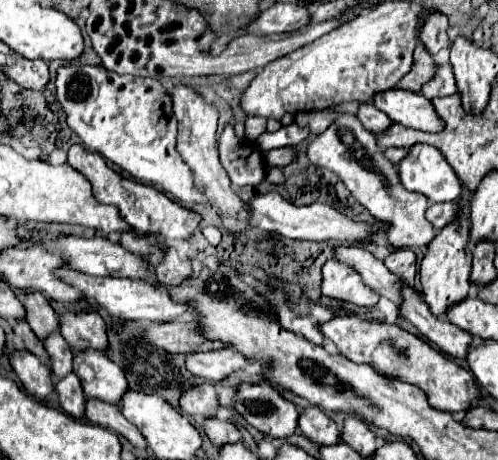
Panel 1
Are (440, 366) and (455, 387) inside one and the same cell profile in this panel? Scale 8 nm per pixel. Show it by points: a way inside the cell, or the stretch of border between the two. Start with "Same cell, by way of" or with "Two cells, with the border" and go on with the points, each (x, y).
Same cell, by way of (443, 380)

